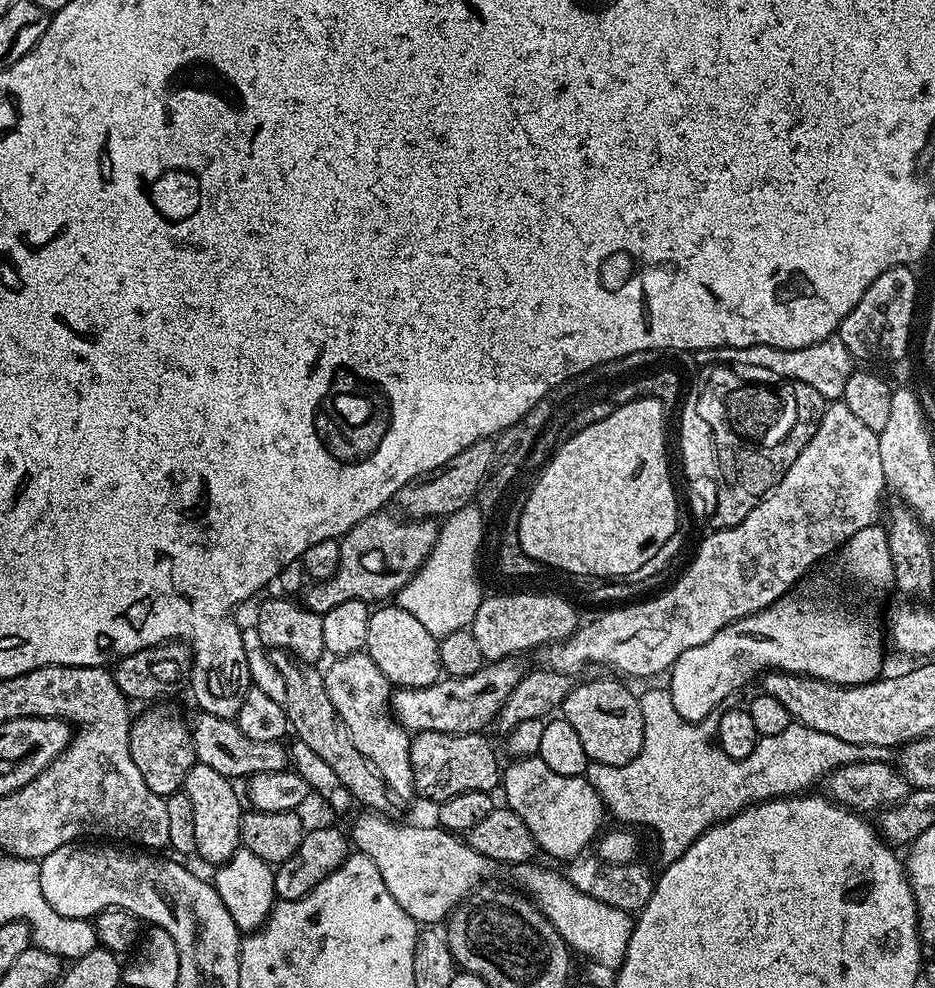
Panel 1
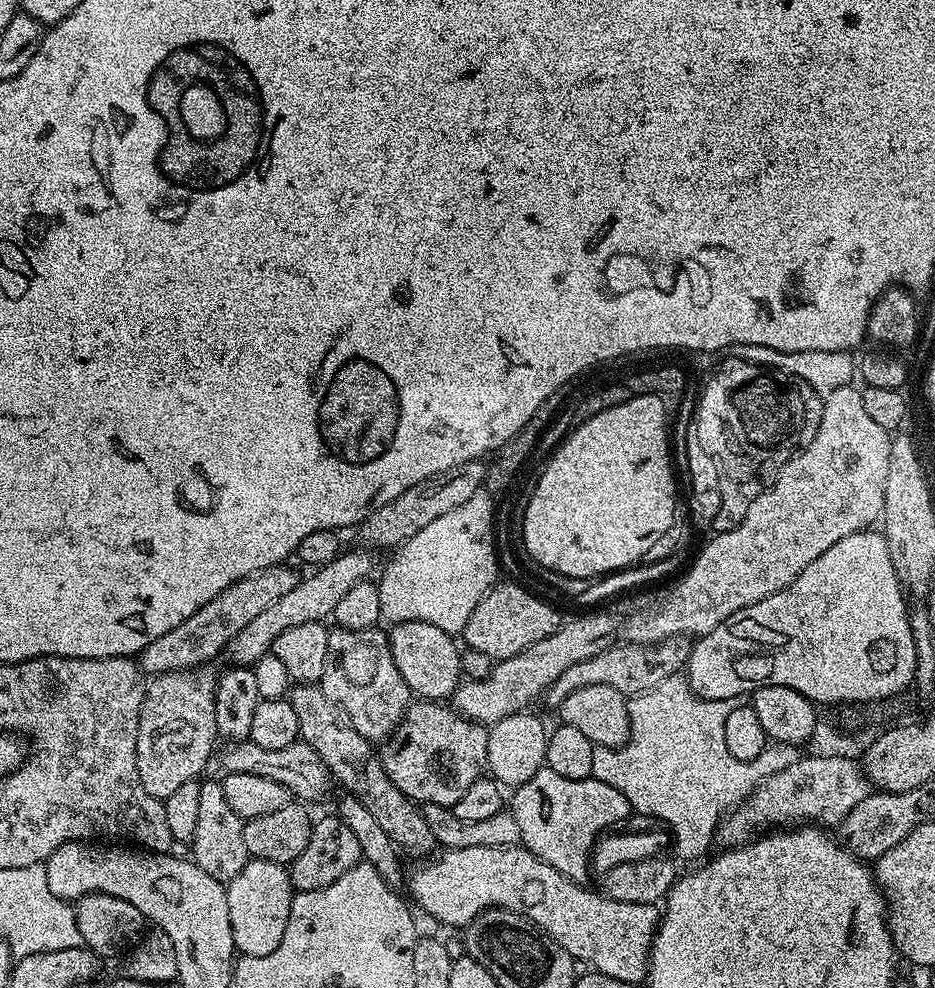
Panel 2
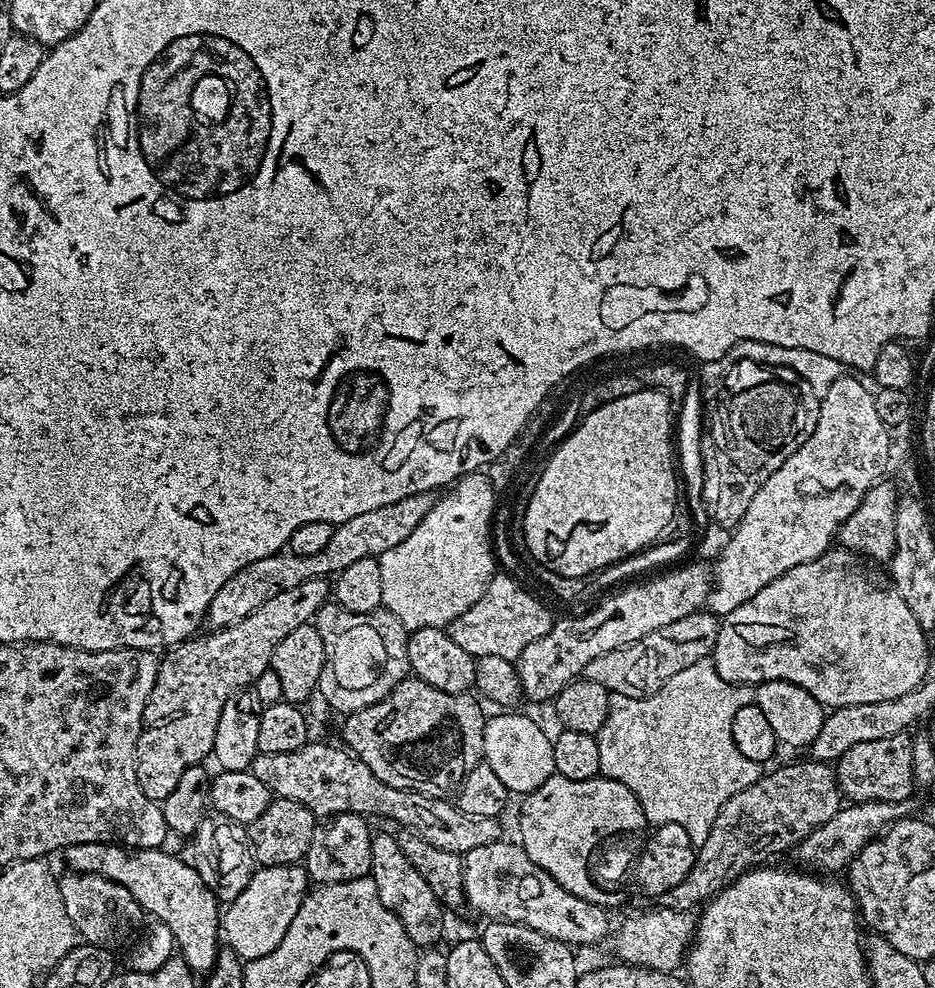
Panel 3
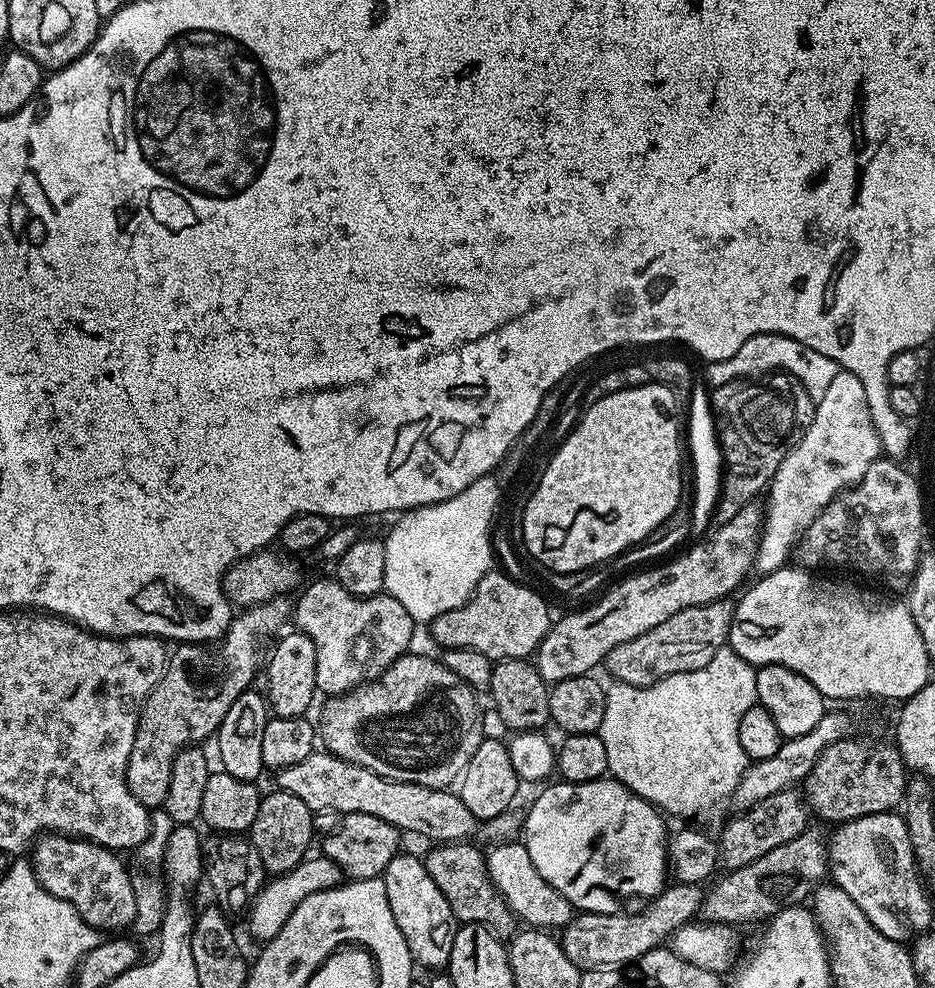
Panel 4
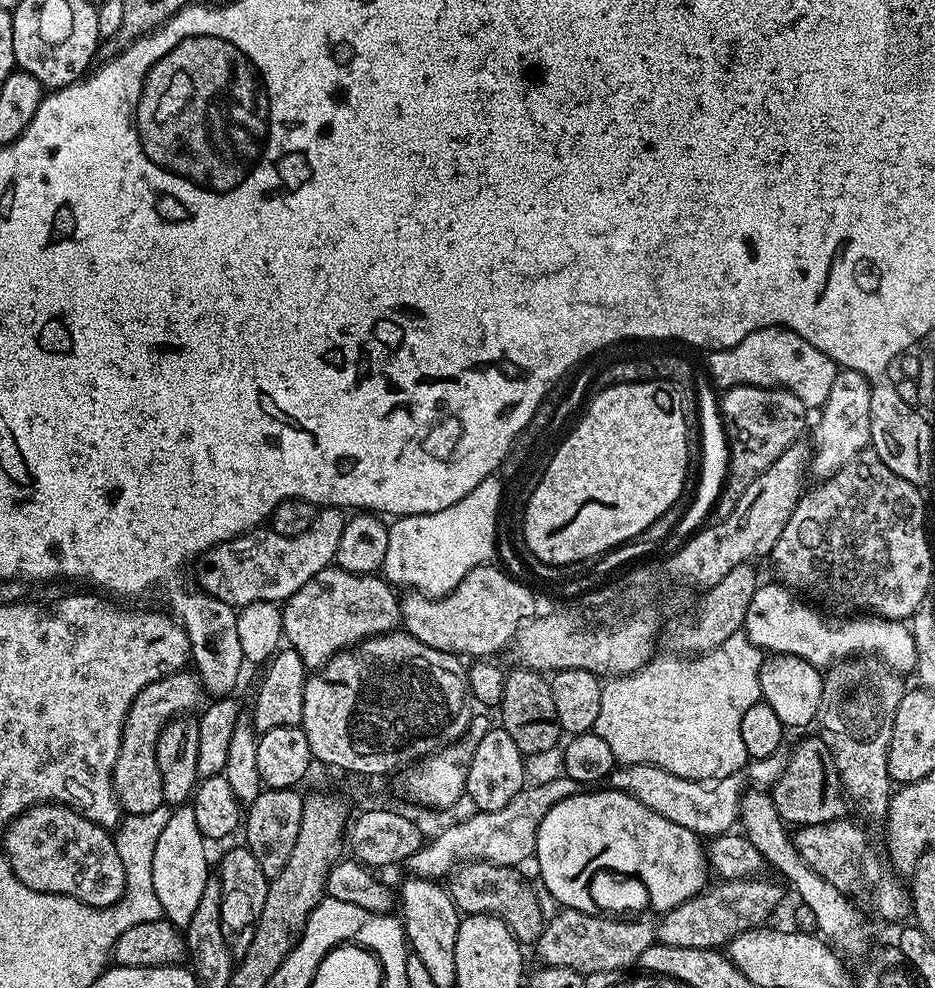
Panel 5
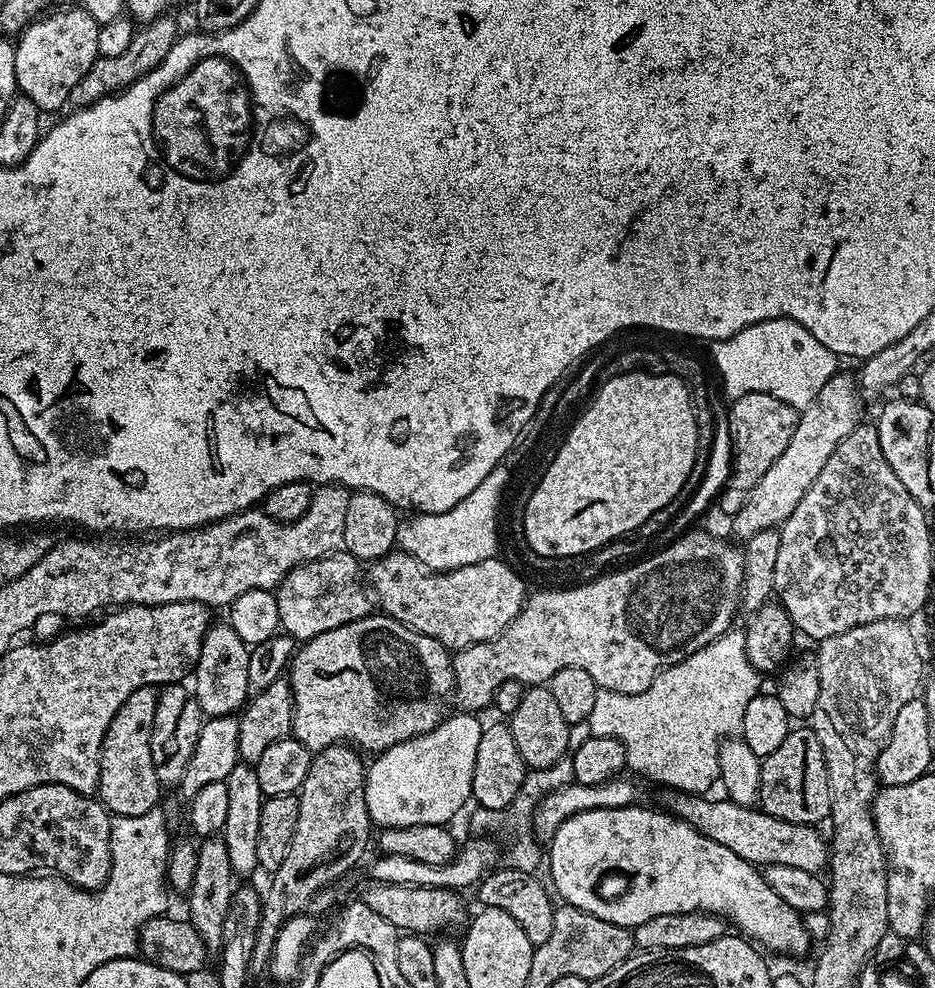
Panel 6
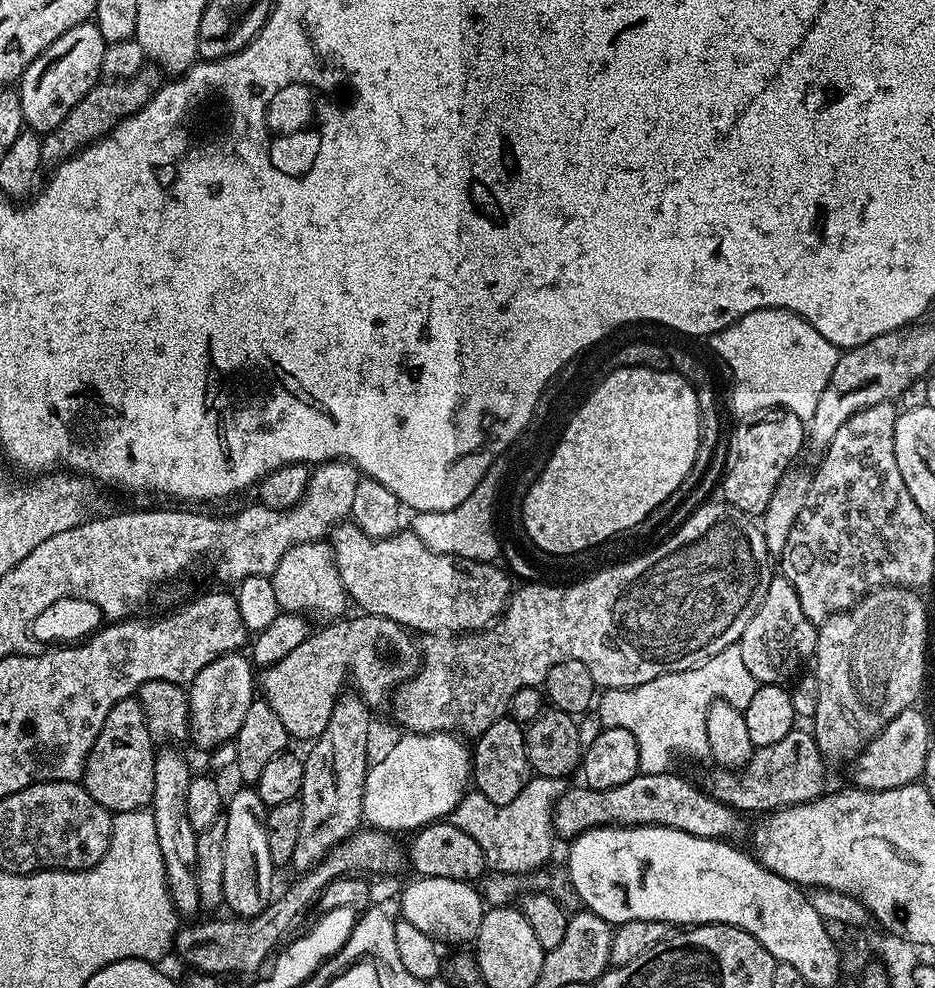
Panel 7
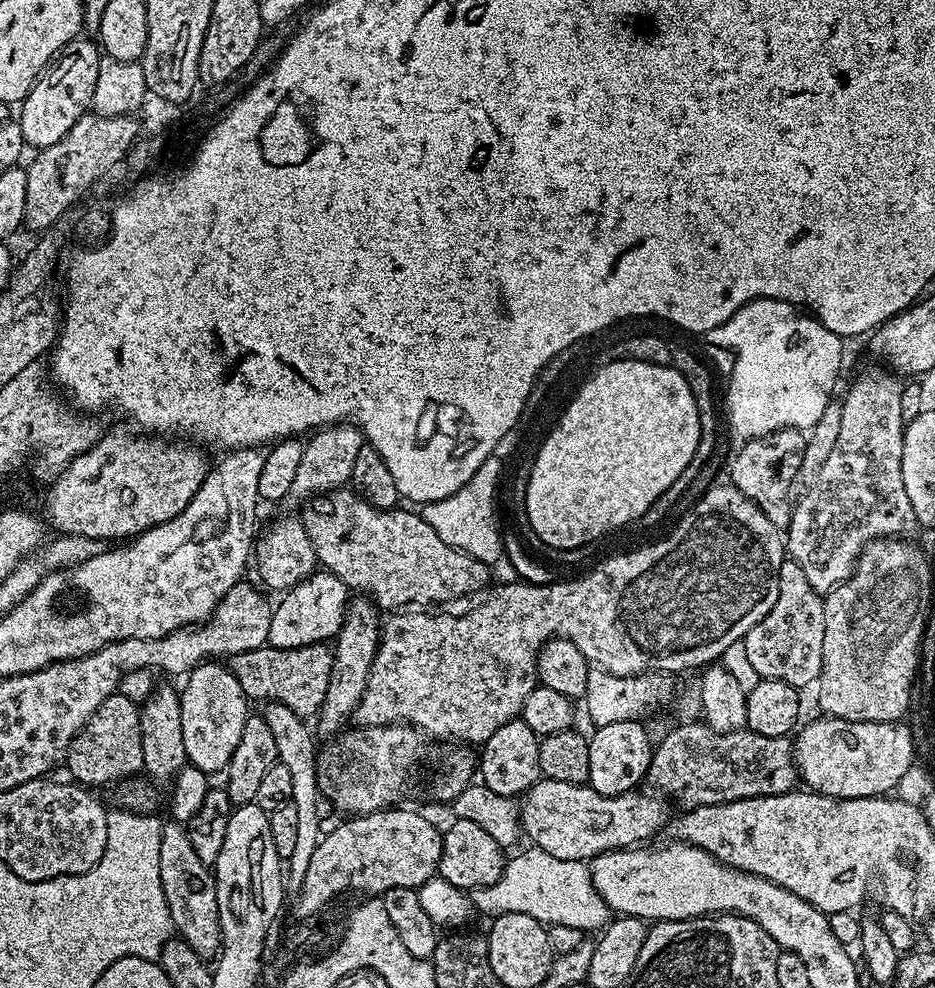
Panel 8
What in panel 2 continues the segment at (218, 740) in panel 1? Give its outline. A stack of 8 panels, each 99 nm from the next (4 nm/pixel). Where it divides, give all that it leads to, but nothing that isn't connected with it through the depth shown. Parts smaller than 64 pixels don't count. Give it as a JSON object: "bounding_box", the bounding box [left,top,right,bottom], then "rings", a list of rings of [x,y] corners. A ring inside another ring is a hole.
{"bounding_box":[220,739,330,801],"rings":[[[247,739],[229,743],[227,747],[228,749],[220,756],[220,764],[224,767],[225,773],[258,774],[258,778],[270,778],[270,782],[286,786],[286,790],[301,801],[316,800],[328,792],[328,780],[330,784],[328,767],[306,743],[297,742],[290,746],[282,746],[278,750],[265,750],[263,746],[258,746],[258,742]]]}

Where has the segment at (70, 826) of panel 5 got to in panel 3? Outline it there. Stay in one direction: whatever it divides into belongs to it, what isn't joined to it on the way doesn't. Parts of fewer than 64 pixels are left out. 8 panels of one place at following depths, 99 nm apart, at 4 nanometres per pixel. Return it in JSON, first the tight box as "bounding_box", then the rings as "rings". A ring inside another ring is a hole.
{"bounding_box":[59,870,146,950],"rings":[[[68,870],[65,873],[59,877],[62,906],[66,906],[66,914],[70,914],[70,922],[74,922],[79,939],[109,950],[116,950],[119,944],[127,945],[137,935],[146,916],[134,894],[130,894],[126,886],[115,884],[97,872]]]}

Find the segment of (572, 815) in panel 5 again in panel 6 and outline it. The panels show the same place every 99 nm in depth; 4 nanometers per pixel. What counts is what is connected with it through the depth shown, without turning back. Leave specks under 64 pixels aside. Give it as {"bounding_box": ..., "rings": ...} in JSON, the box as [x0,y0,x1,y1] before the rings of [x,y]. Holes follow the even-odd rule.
{"bounding_box":[546,807,808,956],"rings":[[[640,807],[586,810],[566,818],[566,822],[558,826],[550,838],[549,844],[552,845],[546,848],[546,868],[548,866],[552,871],[551,887],[554,892],[556,887],[555,895],[560,895],[559,899],[563,903],[572,904],[578,910],[586,910],[586,914],[594,914],[594,918],[614,922],[629,930],[642,922],[650,922],[650,918],[658,918],[658,914],[713,912],[725,921],[733,920],[741,928],[737,929],[761,949],[785,952],[788,956],[800,956],[807,950],[808,928],[804,925],[805,917],[786,906],[786,902],[774,894],[772,887],[764,880],[763,873],[755,865],[738,858],[734,850],[718,846],[718,842],[706,838],[679,816],[664,810],[655,812],[652,808]],[[604,868],[624,868],[624,872],[636,872],[636,884],[632,884],[632,892],[628,892],[624,900],[616,900],[616,904],[604,904],[604,900],[596,900],[596,892],[592,892],[592,884],[596,884],[596,876],[600,876]]]}

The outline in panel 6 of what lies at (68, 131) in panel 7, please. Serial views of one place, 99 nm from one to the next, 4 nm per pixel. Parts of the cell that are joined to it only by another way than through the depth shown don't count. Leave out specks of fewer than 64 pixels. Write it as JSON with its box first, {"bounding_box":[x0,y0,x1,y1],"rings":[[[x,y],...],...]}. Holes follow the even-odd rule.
{"bounding_box":[68,14,178,109],"rings":[[[165,14],[158,17],[157,20],[152,20],[149,24],[137,27],[130,46],[126,46],[126,50],[122,54],[97,56],[96,61],[90,66],[90,70],[86,70],[86,74],[82,74],[82,82],[78,82],[78,86],[74,86],[74,90],[70,90],[68,104],[73,109],[88,108],[96,101],[107,96],[114,96],[122,89],[129,88],[138,78],[150,74],[150,70],[159,66],[162,58],[166,58],[166,54],[170,54],[170,50],[176,45],[178,31],[176,32],[174,17],[175,15]]]}

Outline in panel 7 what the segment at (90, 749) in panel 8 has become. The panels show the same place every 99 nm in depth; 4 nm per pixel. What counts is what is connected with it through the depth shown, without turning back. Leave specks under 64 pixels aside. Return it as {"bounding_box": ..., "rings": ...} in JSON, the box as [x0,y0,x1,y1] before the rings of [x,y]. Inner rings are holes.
{"bounding_box":[84,699,157,814],"rings":[[[139,699],[118,702],[118,706],[106,714],[106,722],[102,722],[102,730],[98,730],[98,738],[84,764],[84,789],[90,798],[94,798],[94,802],[98,802],[98,806],[113,814],[148,808],[154,798],[156,754],[157,749],[148,732],[146,714]]]}

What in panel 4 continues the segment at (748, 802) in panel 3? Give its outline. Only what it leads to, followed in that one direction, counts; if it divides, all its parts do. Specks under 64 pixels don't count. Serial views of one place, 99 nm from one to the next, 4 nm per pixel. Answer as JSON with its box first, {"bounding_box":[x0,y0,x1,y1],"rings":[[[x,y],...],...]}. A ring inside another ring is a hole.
{"bounding_box":[559,788,810,970],"rings":[[[792,788],[782,790],[778,794],[770,794],[768,798],[762,798],[757,804],[735,814],[737,816],[721,830],[720,836],[718,835],[720,858],[723,867],[726,866],[725,869],[728,870],[746,866],[762,858],[762,854],[770,854],[774,846],[782,846],[798,838],[798,834],[802,834],[810,824],[810,809],[805,797]],[[672,882],[663,892],[651,897],[641,912],[615,912],[609,916],[597,912],[580,912],[573,915],[569,924],[564,925],[559,937],[560,945],[564,948],[566,958],[570,958],[570,962],[574,962],[574,966],[581,970],[635,964],[642,954],[661,947],[673,932],[689,923],[695,917],[692,915],[701,911],[705,895],[705,889],[699,884]]]}

